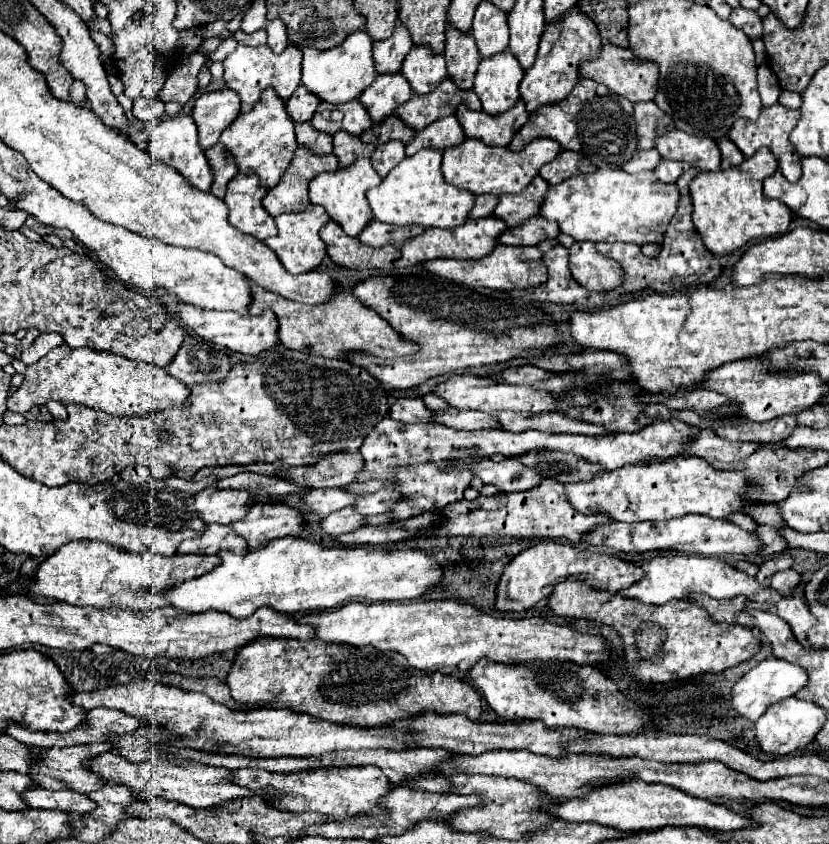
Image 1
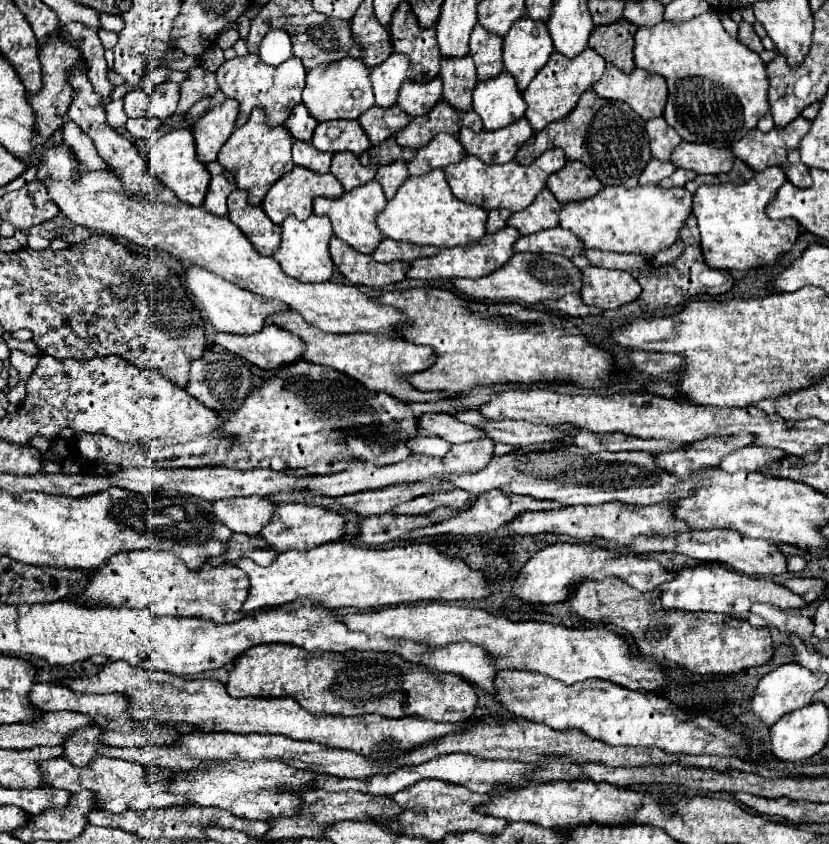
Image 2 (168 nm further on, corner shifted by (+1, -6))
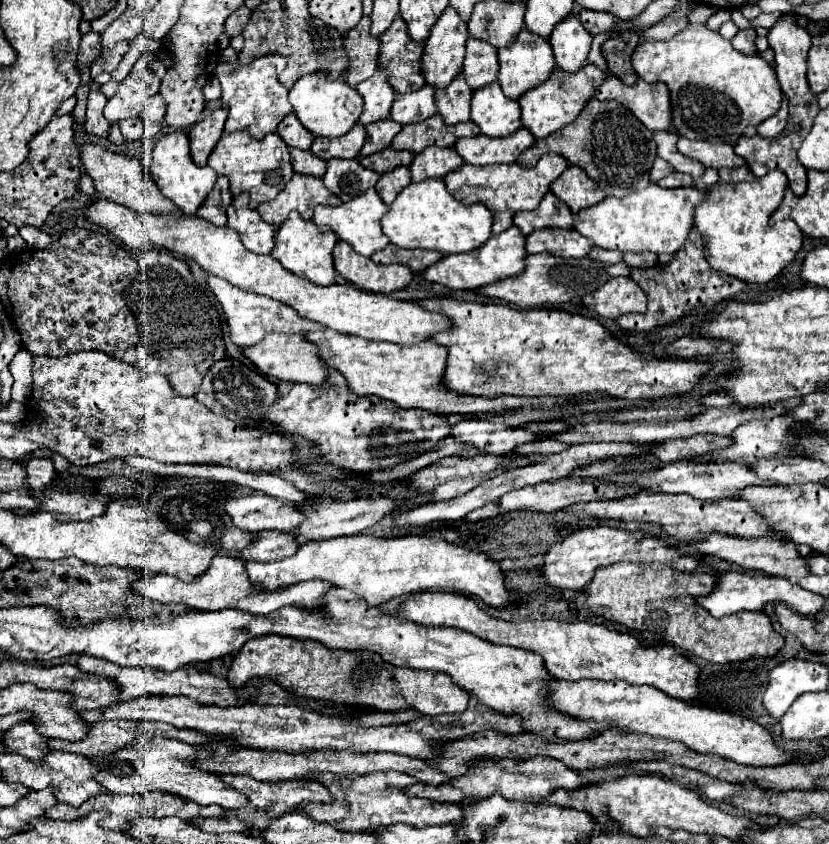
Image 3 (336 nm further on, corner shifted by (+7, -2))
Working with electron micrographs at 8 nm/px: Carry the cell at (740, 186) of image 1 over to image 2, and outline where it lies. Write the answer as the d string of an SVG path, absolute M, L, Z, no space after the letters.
M781 167L765 169L765 173L755 173L755 177L741 185L719 183L703 185L697 189L693 199L693 213L701 231L701 247L709 267L713 269L737 269L749 271L759 267L775 267L779 259L791 251L799 237L799 223L793 219L773 221L765 215L765 207L775 199L779 187L785 183L785 173Z

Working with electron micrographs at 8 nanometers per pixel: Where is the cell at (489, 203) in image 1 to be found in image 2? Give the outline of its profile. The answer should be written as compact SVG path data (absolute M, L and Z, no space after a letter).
M495 209L495 211L489 211L487 231L489 231L489 233L497 233L497 231L501 231L501 229L507 225L509 215L511 215L511 211L507 211L507 209Z

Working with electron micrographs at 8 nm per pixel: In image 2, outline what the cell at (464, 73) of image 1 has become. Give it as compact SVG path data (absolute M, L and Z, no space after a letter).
M469 55L461 59L443 59L439 77L443 81L443 99L459 111L469 111L471 95L477 85L473 59Z

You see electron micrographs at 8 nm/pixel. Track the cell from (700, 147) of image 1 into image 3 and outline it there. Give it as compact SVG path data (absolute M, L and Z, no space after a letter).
M681 137L677 141L677 149L691 157L697 159L699 163L703 163L705 167L713 167L713 169L721 169L721 167L739 167L745 165L745 161L741 157L735 155L733 147L727 143L707 143L707 141L691 141Z

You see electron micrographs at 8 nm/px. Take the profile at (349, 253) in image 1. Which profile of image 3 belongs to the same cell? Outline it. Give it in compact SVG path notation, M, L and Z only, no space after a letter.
M337 241L333 249L333 263L341 277L349 279L353 285L375 291L375 293L391 293L409 285L413 271L405 265L377 265L369 257L363 257L351 249L351 245Z

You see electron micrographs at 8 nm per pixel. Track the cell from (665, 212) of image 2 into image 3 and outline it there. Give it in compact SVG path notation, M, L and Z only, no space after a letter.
M649 183L643 191L635 191L621 199L605 197L599 205L581 209L573 213L575 231L583 237L593 239L595 247L617 249L617 251L653 251L653 253L675 253L681 249L687 239L689 229L693 227L693 209L699 201L705 199L703 191L695 187L677 187L663 189L655 183Z

